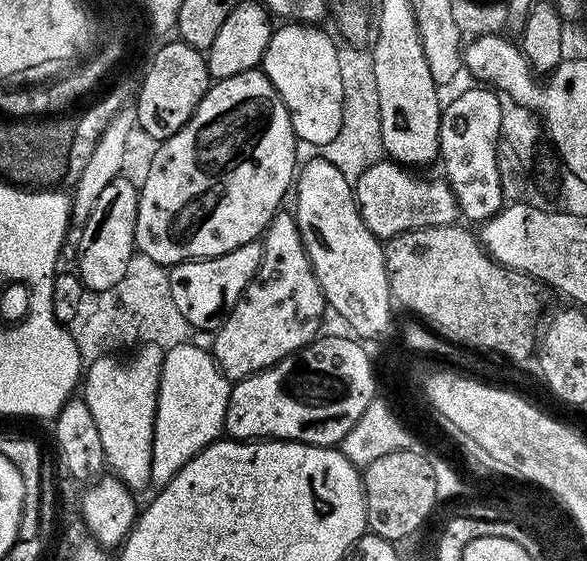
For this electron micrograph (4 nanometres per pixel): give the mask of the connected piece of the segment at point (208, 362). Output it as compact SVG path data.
M178 340L164 350L151 452L150 486L154 490L167 487L167 483L171 483L171 479L175 479L175 475L179 475L179 471L187 467L187 463L191 463L195 455L199 455L199 451L222 440L230 388L231 382L225 378L223 371L217 366L217 360L213 358L212 352L206 346L204 349L201 345L192 345L189 341Z

